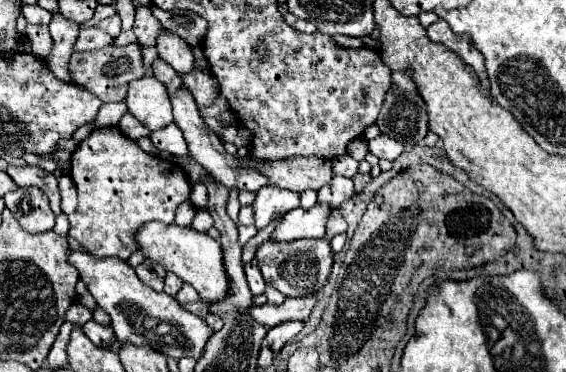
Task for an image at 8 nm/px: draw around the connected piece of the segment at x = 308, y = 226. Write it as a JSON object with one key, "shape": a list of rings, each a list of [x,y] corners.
{"shape":[[[316,203],[312,209],[304,211],[302,207],[286,213],[272,233],[274,241],[294,241],[294,239],[310,239],[326,235],[326,221],[332,215],[334,207]]]}

